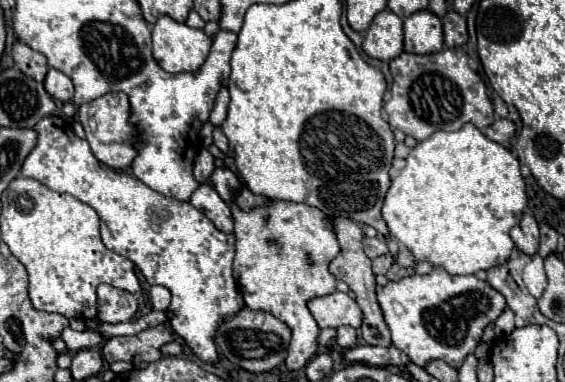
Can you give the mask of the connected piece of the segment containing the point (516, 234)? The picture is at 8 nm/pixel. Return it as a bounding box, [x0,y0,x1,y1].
[510,215,540,255]

